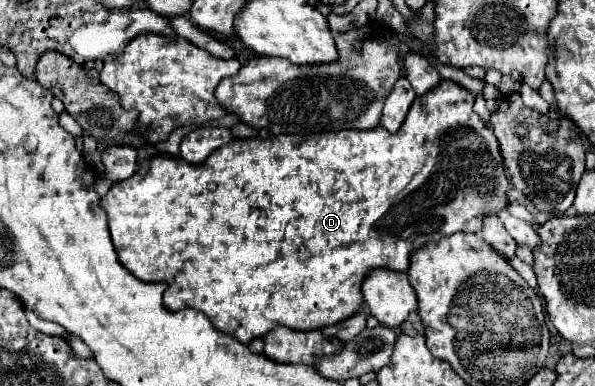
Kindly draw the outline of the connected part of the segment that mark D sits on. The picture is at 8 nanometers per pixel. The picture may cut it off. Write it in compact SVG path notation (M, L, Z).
M441 80L427 94L415 98L397 134L377 126L371 130L341 130L309 136L279 134L267 140L231 140L225 144L225 148L217 148L217 152L213 152L213 156L201 164L189 164L179 156L153 156L151 160L141 162L139 170L129 180L115 182L111 190L101 198L101 208L107 212L109 232L119 262L143 282L165 282L167 290L163 294L163 306L167 306L167 310L201 310L217 326L217 330L233 336L241 344L249 344L253 338L263 338L265 332L277 326L291 330L321 330L325 326L333 326L359 312L363 302L361 284L369 270L389 268L405 272L409 268L409 256L415 248L437 242L455 232L477 232L481 230L485 216L493 216L505 210L505 192L511 188L511 182L505 176L497 138L493 130L473 112L473 102L475 96L469 90L453 80Z

